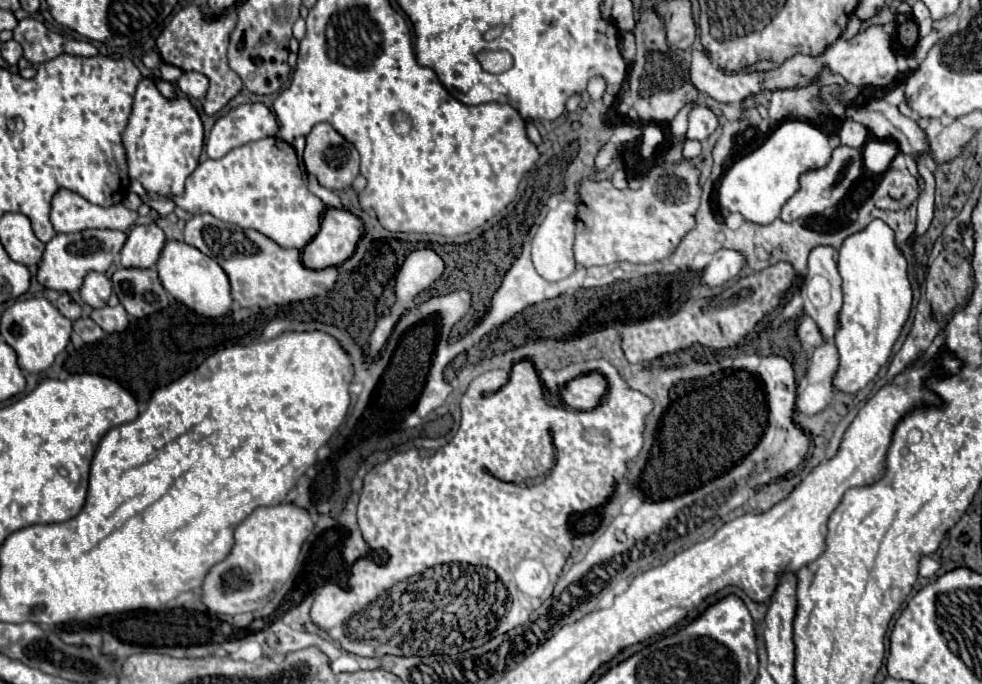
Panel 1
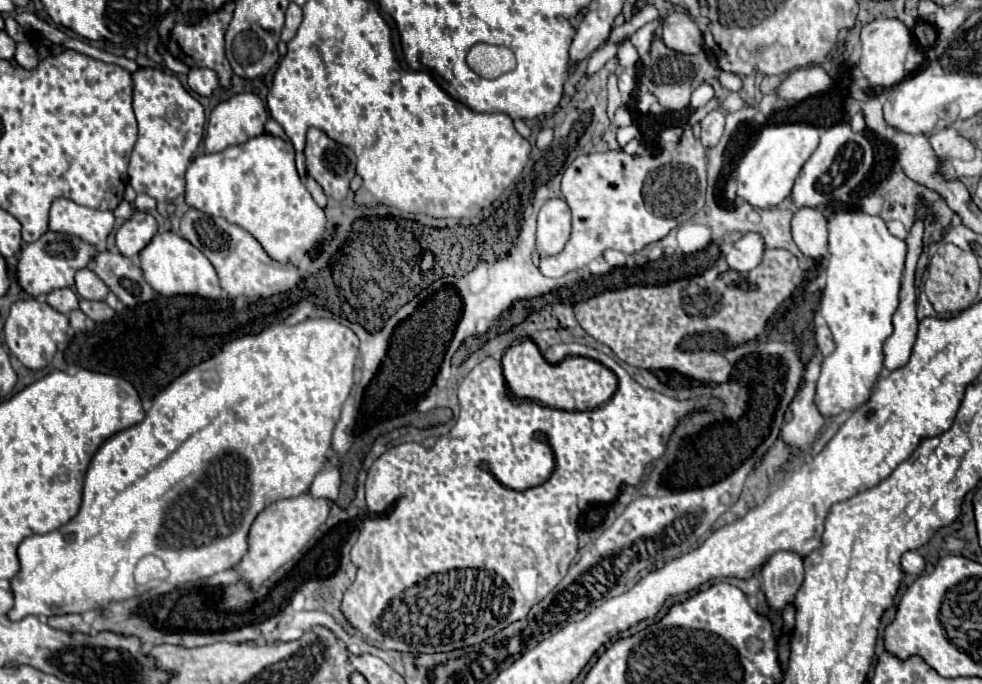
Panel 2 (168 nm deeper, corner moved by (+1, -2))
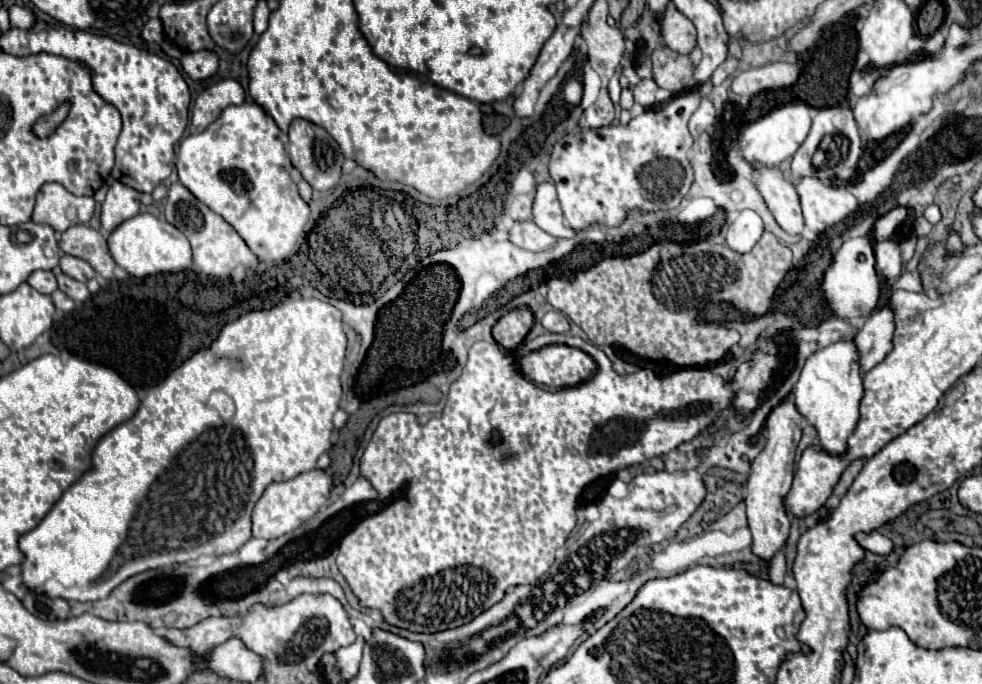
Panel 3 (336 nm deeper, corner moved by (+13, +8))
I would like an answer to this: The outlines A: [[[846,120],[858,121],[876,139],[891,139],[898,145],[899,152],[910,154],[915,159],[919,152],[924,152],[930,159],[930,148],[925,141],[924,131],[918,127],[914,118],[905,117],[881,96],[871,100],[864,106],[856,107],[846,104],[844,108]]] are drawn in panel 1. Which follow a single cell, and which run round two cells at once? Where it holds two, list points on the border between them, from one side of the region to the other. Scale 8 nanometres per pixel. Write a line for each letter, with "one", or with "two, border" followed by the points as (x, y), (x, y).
A: one

